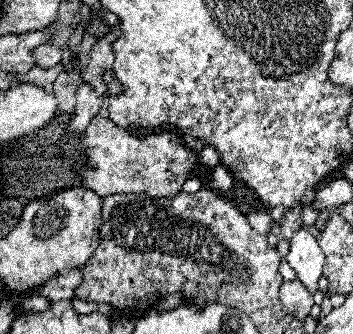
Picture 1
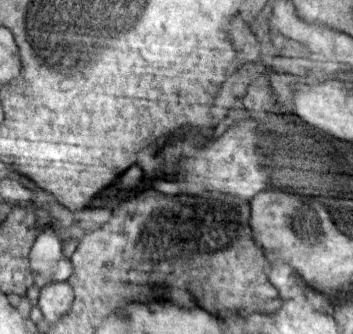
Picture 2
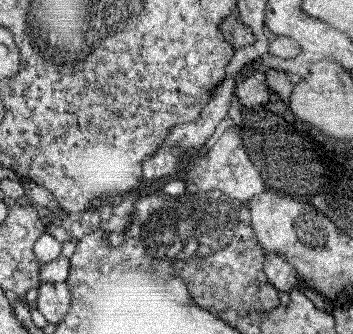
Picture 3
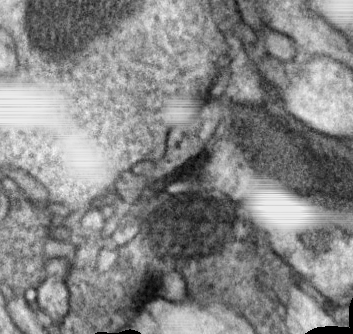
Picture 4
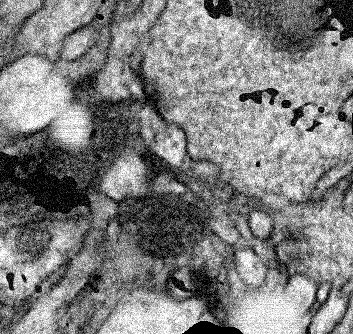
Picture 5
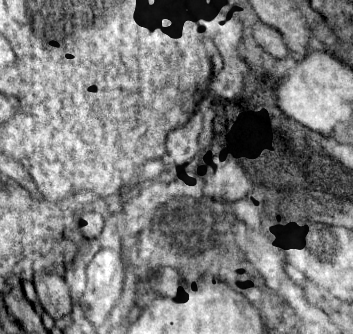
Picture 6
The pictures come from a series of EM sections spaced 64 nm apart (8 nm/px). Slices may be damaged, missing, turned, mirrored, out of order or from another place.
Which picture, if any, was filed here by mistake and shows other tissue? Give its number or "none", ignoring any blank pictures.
none

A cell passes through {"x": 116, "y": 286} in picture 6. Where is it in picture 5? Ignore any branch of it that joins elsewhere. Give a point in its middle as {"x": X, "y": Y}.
{"x": 249, "y": 266}

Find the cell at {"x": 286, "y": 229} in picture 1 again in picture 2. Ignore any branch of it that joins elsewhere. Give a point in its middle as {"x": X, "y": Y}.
{"x": 62, "y": 218}

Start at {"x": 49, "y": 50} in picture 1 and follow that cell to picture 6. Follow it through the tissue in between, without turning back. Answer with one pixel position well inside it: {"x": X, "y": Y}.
{"x": 271, "y": 40}

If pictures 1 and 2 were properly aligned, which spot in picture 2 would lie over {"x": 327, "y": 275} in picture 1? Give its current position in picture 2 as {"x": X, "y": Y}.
{"x": 25, "y": 275}

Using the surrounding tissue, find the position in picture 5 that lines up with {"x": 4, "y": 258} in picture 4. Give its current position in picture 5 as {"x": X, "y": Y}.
{"x": 348, "y": 258}

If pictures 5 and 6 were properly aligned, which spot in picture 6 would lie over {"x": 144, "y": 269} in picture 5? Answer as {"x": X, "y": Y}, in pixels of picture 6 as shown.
{"x": 208, "y": 269}

